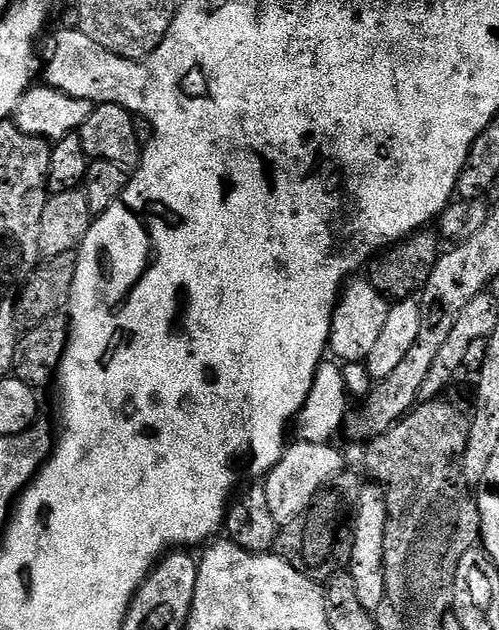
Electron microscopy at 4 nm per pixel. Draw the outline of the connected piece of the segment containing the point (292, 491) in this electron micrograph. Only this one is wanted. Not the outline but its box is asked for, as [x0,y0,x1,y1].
[264,440,342,527]

